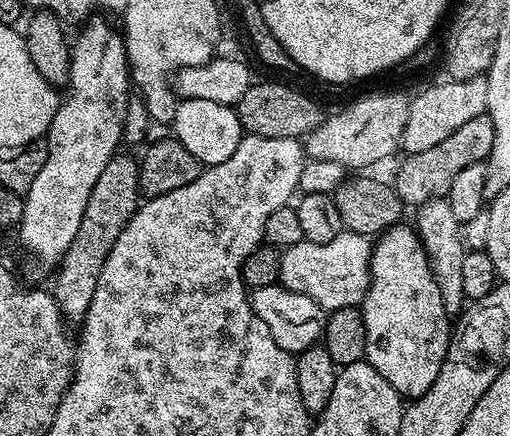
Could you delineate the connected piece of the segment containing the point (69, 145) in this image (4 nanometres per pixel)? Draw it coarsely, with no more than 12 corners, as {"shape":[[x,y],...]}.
{"shape":[[91,17],[44,135],[19,240],[44,265],[76,240],[124,138],[123,35]]}

